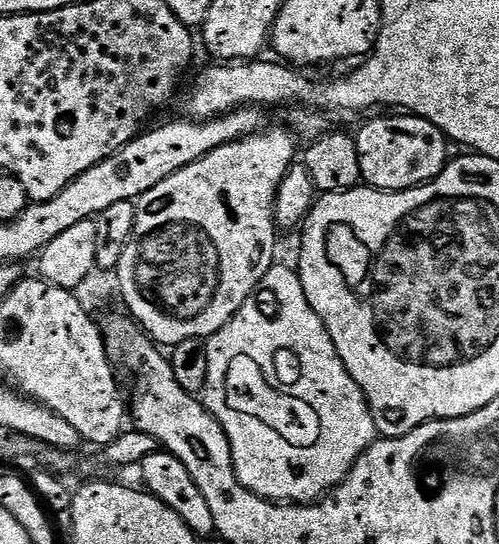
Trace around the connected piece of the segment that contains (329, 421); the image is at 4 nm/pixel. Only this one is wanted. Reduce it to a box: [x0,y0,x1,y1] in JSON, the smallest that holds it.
[202,265,378,504]

